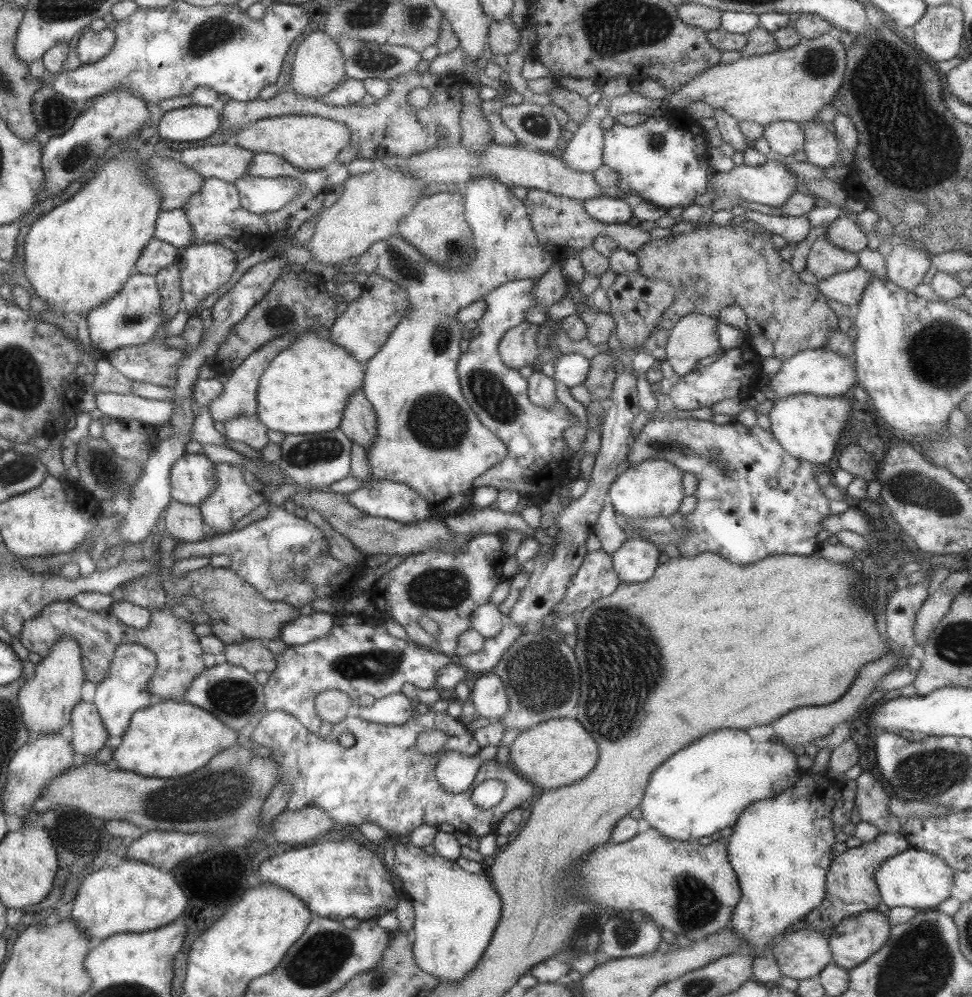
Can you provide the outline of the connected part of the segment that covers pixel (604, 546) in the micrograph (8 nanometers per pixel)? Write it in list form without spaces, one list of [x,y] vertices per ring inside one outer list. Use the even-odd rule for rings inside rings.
[[[609,502],[604,503],[593,524],[593,533],[601,544],[601,549],[607,554],[614,552],[626,539],[622,527],[617,522],[617,516]]]

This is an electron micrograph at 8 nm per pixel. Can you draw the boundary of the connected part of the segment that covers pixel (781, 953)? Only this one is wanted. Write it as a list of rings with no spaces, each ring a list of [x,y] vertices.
[[[809,928],[785,933],[769,952],[782,976],[797,981],[817,977],[823,967],[832,962],[828,940]]]

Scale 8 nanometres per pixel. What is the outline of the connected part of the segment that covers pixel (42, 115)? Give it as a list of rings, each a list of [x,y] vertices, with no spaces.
[[[44,85],[33,93],[31,113],[40,127],[37,138],[43,148],[49,138],[64,134],[73,125],[80,110],[71,100],[57,94],[53,87]]]

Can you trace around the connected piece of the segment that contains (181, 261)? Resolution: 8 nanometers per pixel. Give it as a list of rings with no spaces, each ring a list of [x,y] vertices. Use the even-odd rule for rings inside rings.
[[[219,243],[193,244],[181,249],[175,261],[179,267],[181,309],[187,312],[196,310],[199,302],[205,300],[209,294],[229,280],[237,261],[236,254],[223,248]]]

